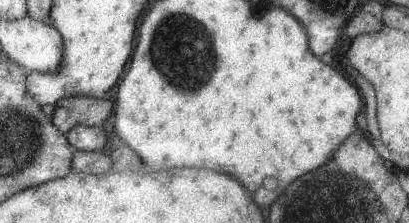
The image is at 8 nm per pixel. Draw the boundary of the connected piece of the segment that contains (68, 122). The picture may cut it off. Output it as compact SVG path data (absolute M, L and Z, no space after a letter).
M81 95L65 97L53 104L51 122L64 134L73 125L102 125L112 108L113 103L103 97Z

